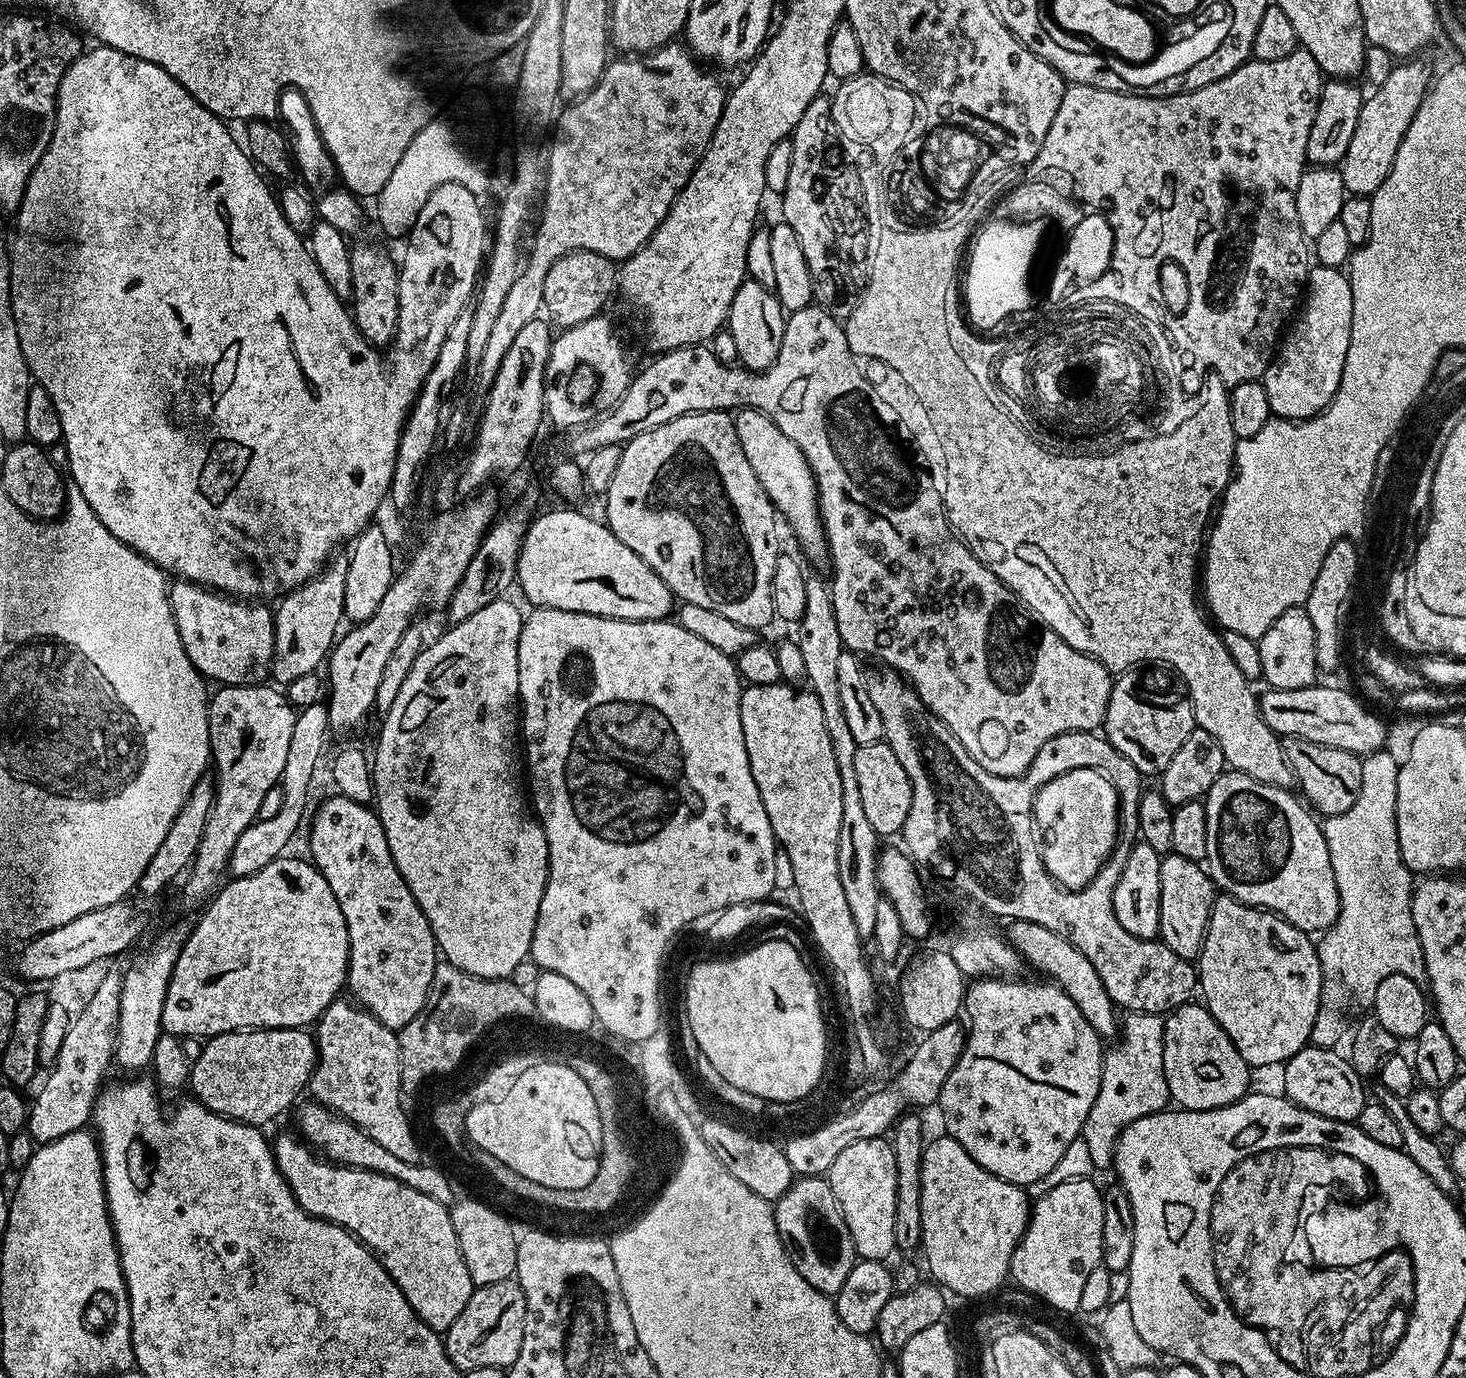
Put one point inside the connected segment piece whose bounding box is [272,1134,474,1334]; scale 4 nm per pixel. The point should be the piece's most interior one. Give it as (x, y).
(413, 1237)

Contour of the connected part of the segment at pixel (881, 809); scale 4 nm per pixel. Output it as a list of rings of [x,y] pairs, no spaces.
[[[883,740],[869,744],[857,744],[854,750],[854,771],[858,777],[858,791],[862,797],[862,807],[870,826],[882,838],[903,833],[906,814],[910,814],[910,798],[912,787],[910,778],[906,778],[906,770],[902,770],[902,762],[898,762],[894,750]]]

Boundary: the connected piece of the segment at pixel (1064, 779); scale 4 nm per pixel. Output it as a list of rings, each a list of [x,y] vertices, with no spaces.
[[[1093,768],[1070,770],[1040,787],[1032,801],[1044,868],[1067,890],[1081,890],[1097,875],[1118,844],[1120,817],[1113,781]]]

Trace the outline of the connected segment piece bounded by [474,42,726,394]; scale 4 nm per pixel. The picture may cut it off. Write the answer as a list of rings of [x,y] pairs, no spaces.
[[[683,43],[665,44],[663,48],[635,58],[616,59],[604,69],[594,90],[571,101],[568,109],[565,112],[563,109],[555,121],[551,133],[552,149],[546,152],[546,175],[542,180],[544,205],[540,204],[538,208],[540,221],[536,224],[536,237],[532,240],[532,249],[529,252],[527,249],[518,278],[514,278],[514,286],[510,286],[506,303],[494,321],[486,350],[482,350],[482,358],[474,366],[476,388],[480,394],[487,394],[494,386],[502,358],[506,358],[522,326],[541,315],[544,306],[542,286],[546,286],[550,266],[567,252],[593,252],[613,262],[623,262],[635,254],[652,237],[654,230],[658,230],[662,218],[666,218],[677,192],[684,189],[690,174],[698,166],[718,126],[718,118],[722,118],[726,88],[720,85],[714,73],[707,72],[712,70],[693,56]]]

